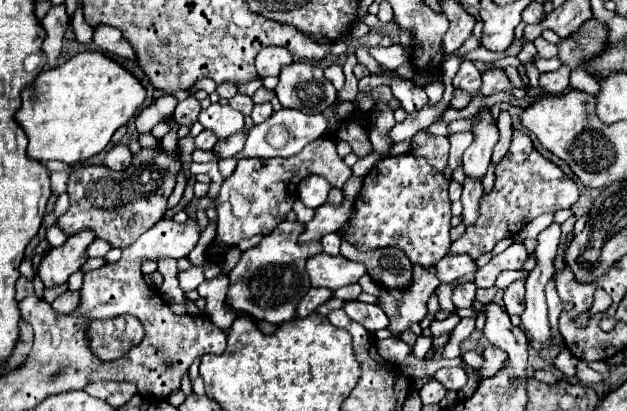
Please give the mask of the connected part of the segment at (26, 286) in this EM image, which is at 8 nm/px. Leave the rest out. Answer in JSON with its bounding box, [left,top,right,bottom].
[16,276,34,302]

